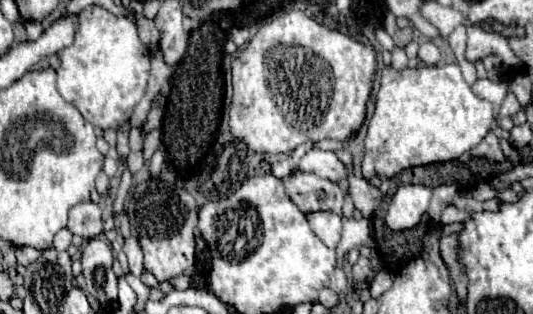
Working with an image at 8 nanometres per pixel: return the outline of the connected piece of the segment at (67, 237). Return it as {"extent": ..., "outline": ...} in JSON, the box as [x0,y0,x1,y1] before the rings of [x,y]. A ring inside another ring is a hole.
{"extent":[53,228,71,250],"outline":[[[67,228],[59,230],[59,232],[55,234],[55,240],[53,240],[53,246],[55,246],[57,250],[67,250],[67,248],[71,246],[71,232],[69,232]]]}

